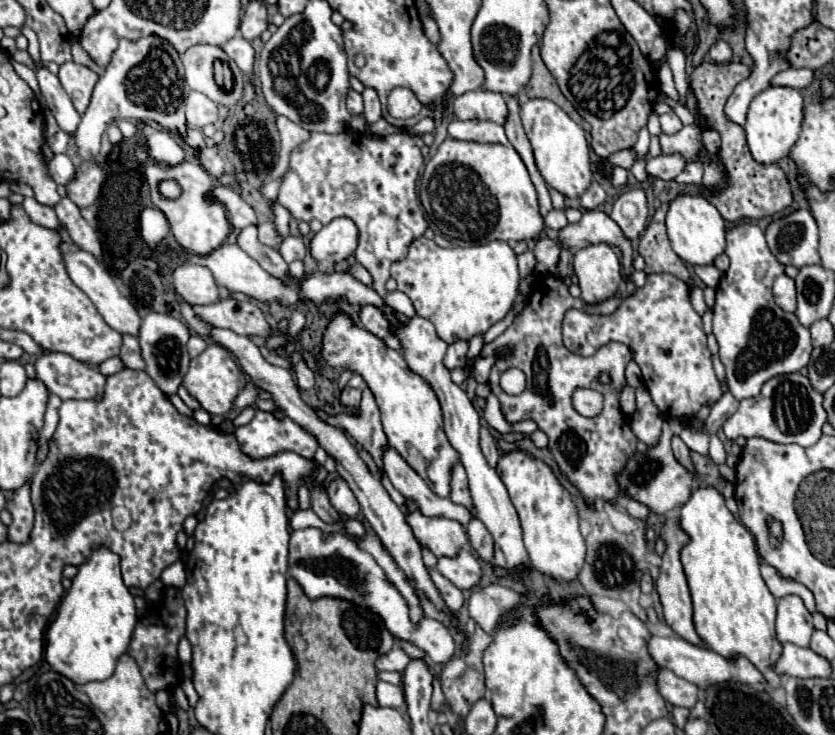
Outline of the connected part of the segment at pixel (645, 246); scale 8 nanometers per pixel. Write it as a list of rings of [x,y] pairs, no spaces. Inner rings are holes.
[[[660,204],[658,210],[654,212],[646,232],[640,238],[640,246],[638,252],[640,256],[646,260],[646,268],[644,272],[650,276],[654,272],[670,272],[674,276],[678,276],[680,280],[684,280],[690,288],[694,286],[694,280],[690,276],[690,270],[686,268],[686,264],[676,256],[676,252],[670,246],[668,234],[666,234],[666,212],[668,212],[670,204]]]

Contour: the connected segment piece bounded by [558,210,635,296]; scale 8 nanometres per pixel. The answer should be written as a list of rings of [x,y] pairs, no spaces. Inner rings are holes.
[[[602,210],[584,212],[580,222],[568,224],[566,228],[562,228],[558,232],[558,242],[566,250],[580,250],[580,248],[586,248],[590,244],[600,244],[600,242],[618,246],[622,256],[624,256],[624,260],[621,262],[622,274],[628,279],[627,294],[631,296],[634,293],[635,284],[631,279],[632,272],[634,272],[634,268],[632,268],[632,246],[630,246],[630,240],[624,238],[618,224],[608,214],[604,214]]]

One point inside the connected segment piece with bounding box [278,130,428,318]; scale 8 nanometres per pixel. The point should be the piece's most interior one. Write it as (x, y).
(372, 180)

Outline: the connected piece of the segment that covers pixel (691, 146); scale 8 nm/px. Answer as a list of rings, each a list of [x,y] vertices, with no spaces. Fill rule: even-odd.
[[[696,124],[684,126],[680,132],[666,136],[660,134],[662,154],[680,154],[686,162],[698,160],[698,152],[702,148],[702,130]]]

